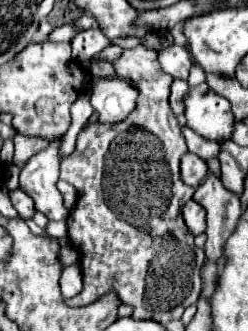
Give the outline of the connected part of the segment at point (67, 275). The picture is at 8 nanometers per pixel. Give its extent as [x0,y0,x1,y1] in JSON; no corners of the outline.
[60,265,82,299]

